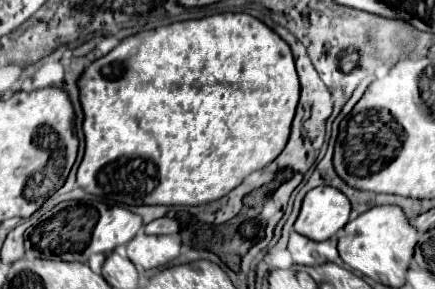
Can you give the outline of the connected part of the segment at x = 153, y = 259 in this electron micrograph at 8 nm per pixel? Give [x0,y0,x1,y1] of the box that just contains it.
[127,233,181,269]

